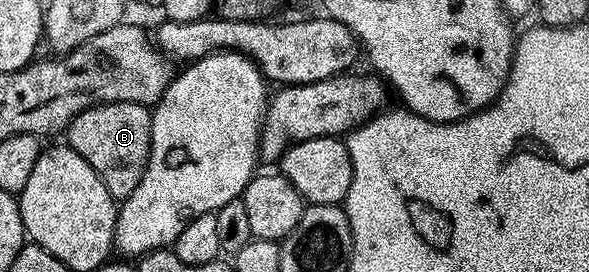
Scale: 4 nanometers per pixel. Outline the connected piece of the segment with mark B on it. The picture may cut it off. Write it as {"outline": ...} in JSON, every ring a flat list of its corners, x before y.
{"outline":[[98,104,79,112,66,129,68,147,82,154,88,165,112,195,113,201,122,202,134,194,134,186,142,182,152,149,152,114,143,104]]}

